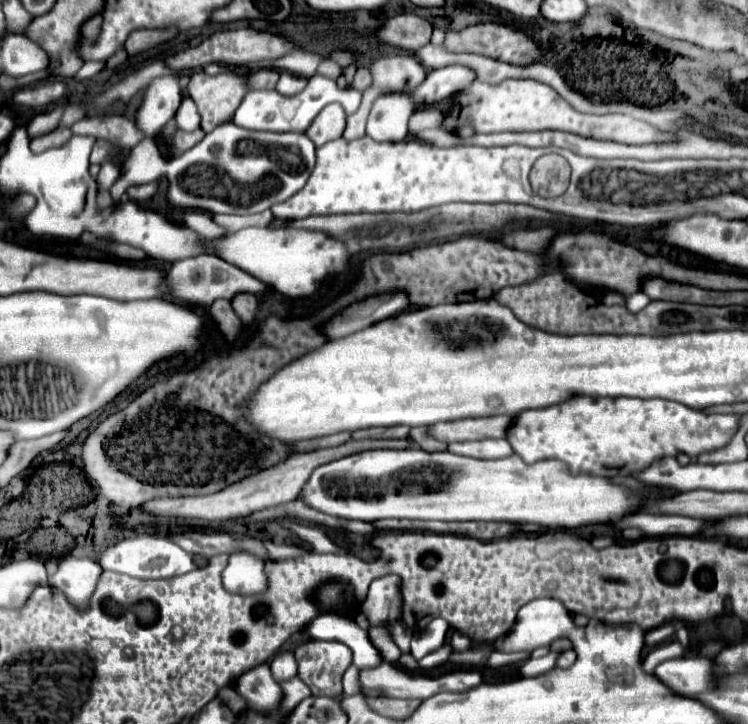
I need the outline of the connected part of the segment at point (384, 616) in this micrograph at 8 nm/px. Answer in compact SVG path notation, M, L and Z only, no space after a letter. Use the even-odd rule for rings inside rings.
M387 575L371 583L369 595L359 605L359 611L369 619L371 625L385 625L401 653L409 653L409 641L413 631L401 623L401 607L401 579L397 575Z

